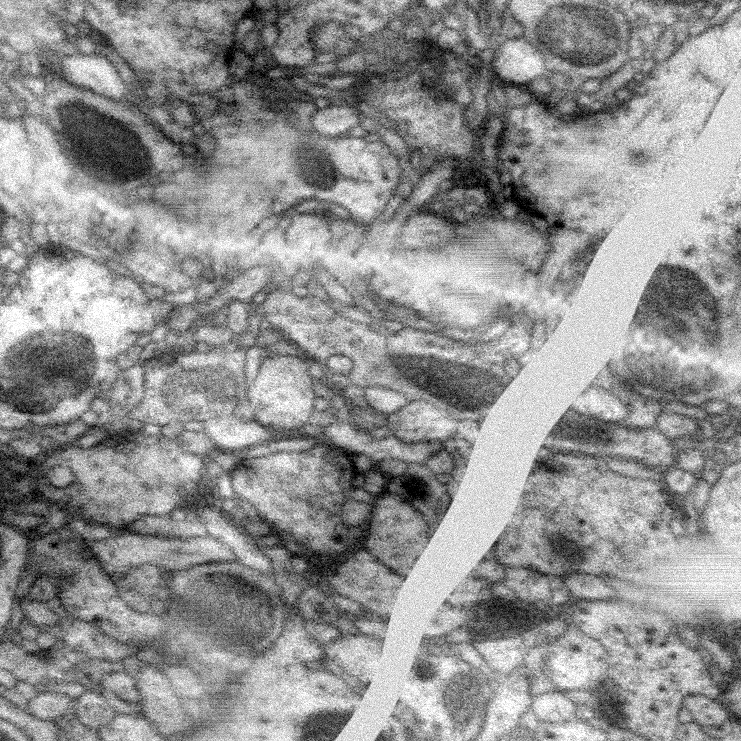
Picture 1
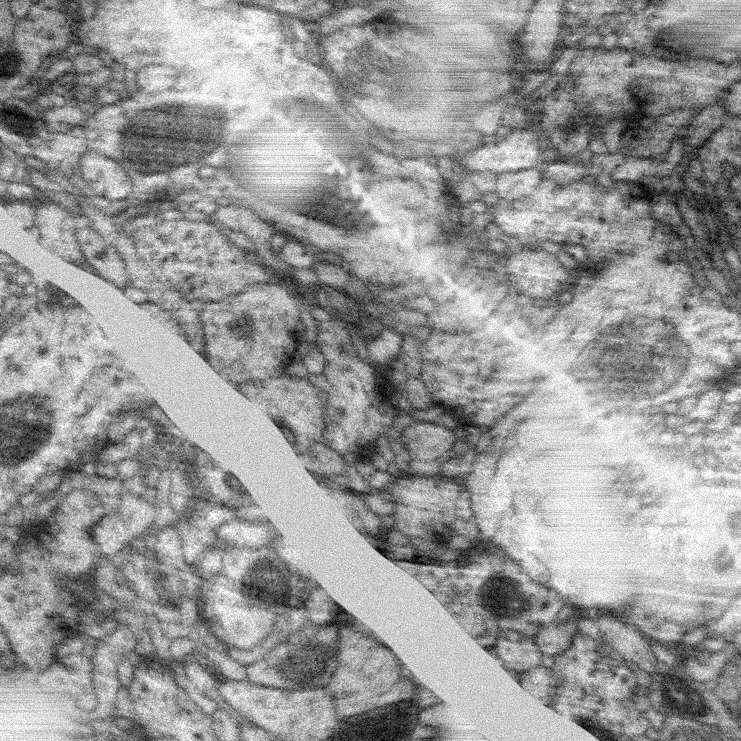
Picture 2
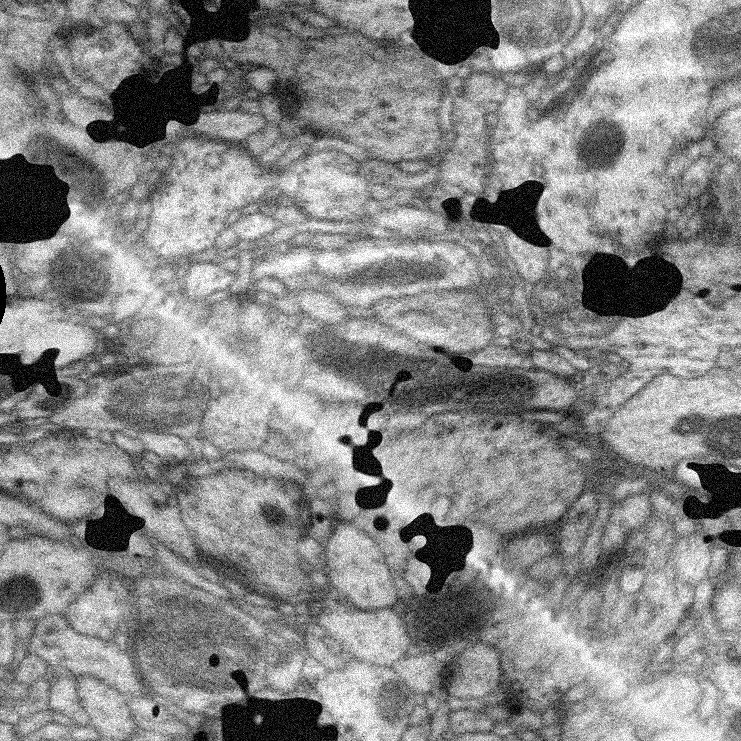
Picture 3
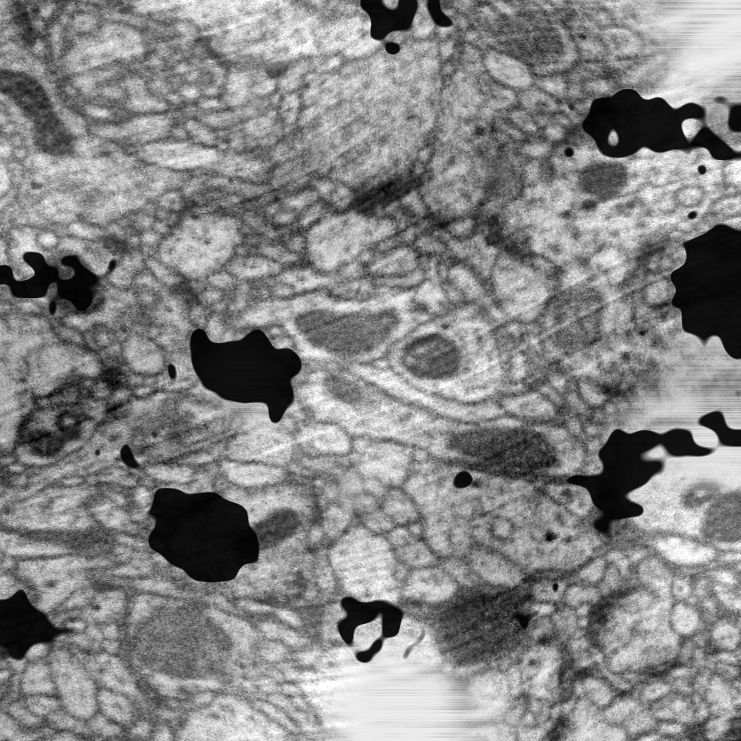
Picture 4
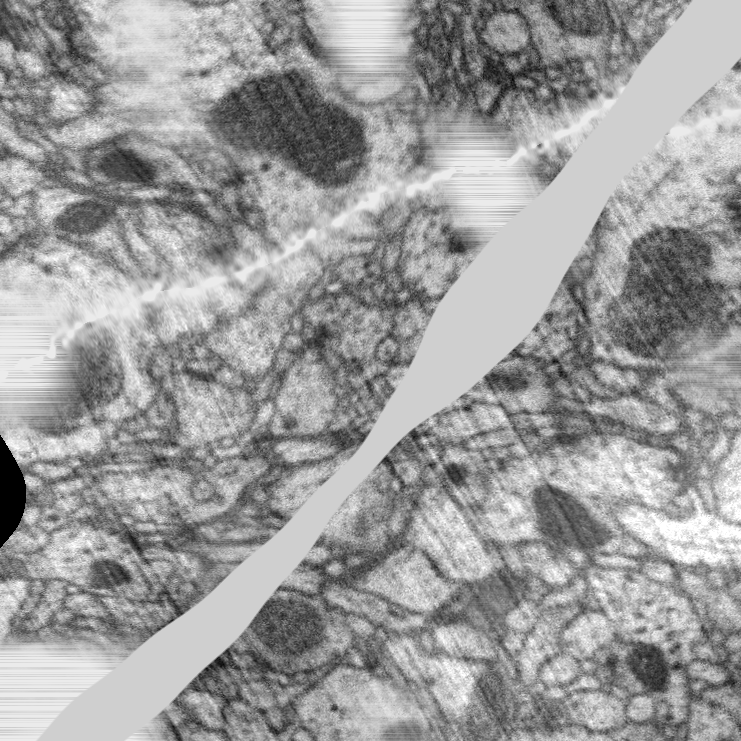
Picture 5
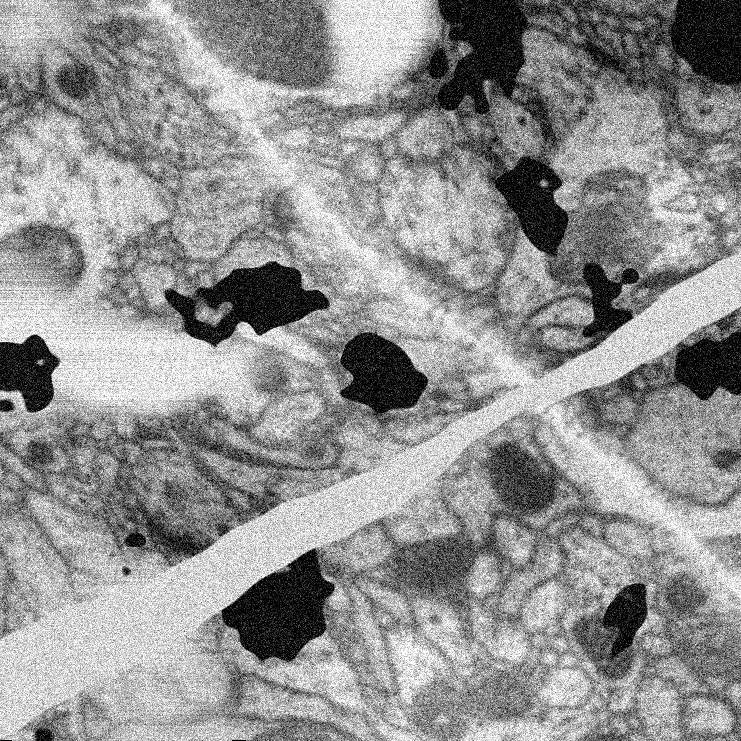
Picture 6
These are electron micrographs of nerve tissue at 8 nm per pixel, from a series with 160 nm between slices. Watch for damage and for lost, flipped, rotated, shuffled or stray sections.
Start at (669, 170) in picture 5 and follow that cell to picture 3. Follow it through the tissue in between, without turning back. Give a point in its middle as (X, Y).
(603, 190)

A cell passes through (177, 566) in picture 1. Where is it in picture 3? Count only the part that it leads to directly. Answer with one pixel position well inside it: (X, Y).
(32, 576)

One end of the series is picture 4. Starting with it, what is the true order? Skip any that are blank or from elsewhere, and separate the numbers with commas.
4, 3, 1, 5, 6, 2

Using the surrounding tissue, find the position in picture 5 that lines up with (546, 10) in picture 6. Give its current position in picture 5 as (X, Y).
(526, 72)

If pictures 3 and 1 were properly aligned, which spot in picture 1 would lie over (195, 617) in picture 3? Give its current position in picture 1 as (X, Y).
(227, 585)

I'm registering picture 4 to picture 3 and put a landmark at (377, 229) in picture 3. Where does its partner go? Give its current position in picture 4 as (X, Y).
(370, 279)

